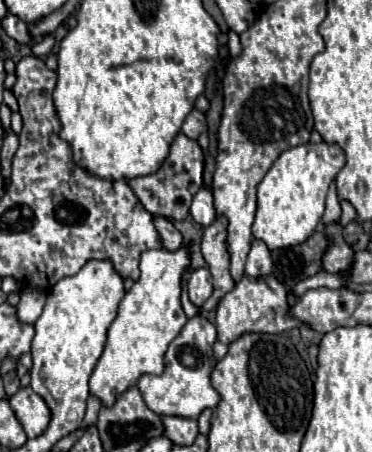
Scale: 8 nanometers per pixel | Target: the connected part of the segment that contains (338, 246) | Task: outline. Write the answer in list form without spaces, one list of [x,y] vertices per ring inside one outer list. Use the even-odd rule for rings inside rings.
[[[338,225],[326,227],[326,233],[332,239],[332,245],[328,247],[328,251],[322,257],[322,267],[330,273],[346,273],[352,265],[354,251],[344,243],[342,231],[340,231]]]

